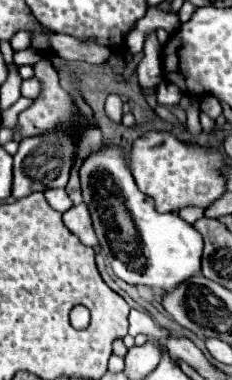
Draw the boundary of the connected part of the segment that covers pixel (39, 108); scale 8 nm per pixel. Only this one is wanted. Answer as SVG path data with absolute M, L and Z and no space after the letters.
M41 59L35 67L35 77L41 81L41 95L31 107L19 113L19 133L21 137L41 135L57 125L69 124L77 120L77 109L65 89L61 89L57 73L51 63Z

